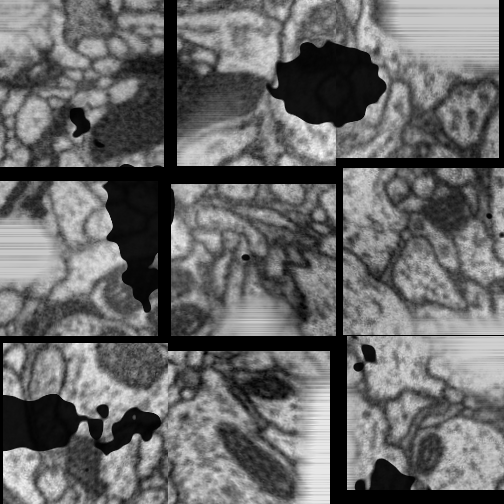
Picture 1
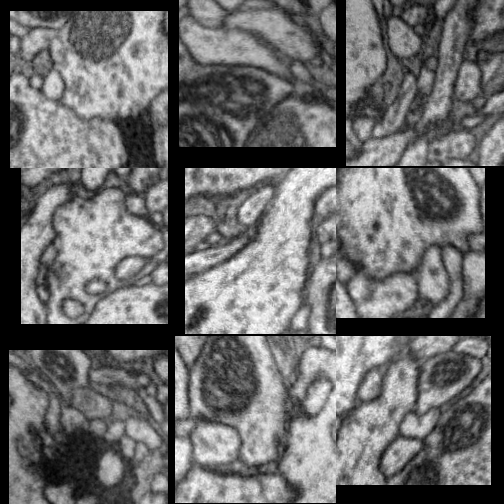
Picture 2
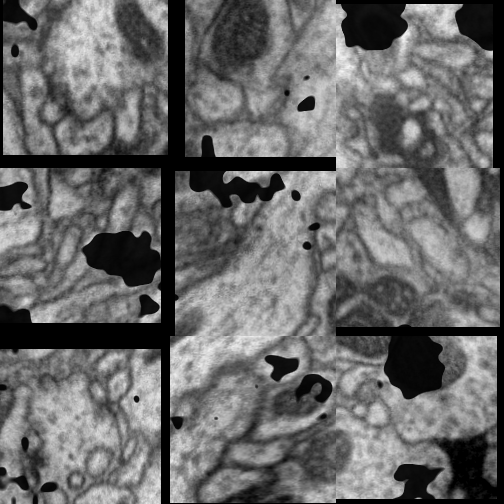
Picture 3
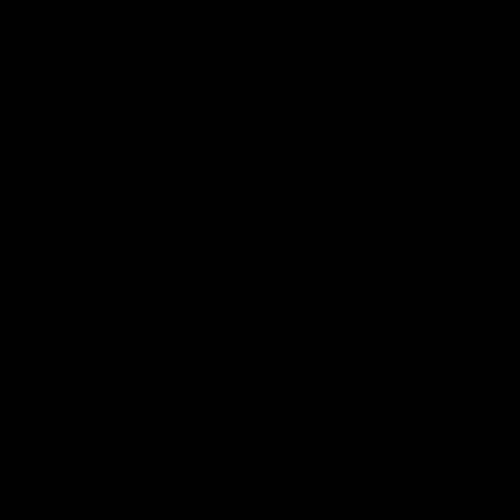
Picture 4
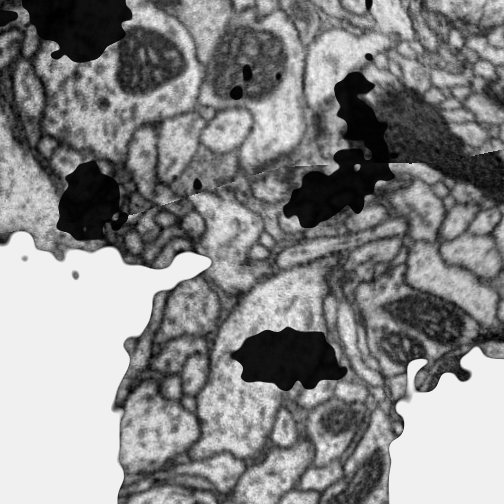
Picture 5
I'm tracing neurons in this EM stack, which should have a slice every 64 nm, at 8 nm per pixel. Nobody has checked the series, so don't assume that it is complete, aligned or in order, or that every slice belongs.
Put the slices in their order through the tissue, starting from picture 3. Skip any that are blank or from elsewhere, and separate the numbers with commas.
3, 2, 5, 1

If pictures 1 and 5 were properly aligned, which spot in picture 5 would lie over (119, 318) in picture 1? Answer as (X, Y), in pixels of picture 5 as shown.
(449, 352)

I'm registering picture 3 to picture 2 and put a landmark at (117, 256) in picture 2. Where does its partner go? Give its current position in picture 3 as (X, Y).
(89, 449)

